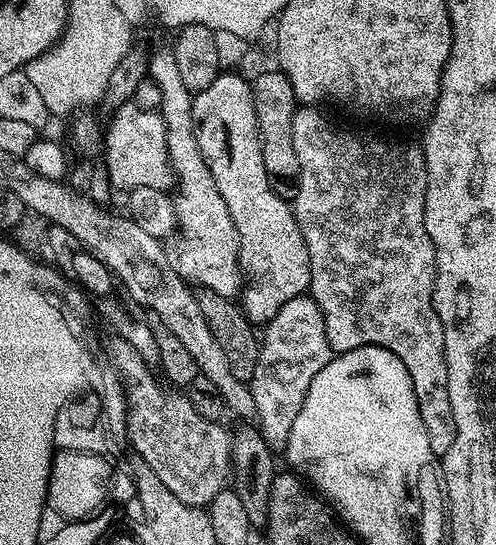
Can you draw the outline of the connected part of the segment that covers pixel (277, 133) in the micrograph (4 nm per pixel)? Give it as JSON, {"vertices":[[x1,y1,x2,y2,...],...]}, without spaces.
{"vertices":[[271,69,252,80,252,101,256,105,258,131,262,134,264,169,268,169,276,194,287,201,293,200,302,170,300,157,296,157,296,145,292,142,292,119,296,110,292,81,280,69]]}

